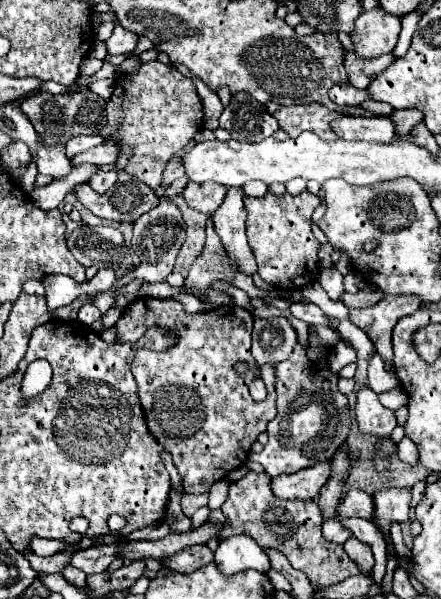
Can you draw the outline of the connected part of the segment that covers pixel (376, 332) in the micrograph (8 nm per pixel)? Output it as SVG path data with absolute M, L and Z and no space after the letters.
M384 296L376 306L350 310L350 320L362 328L368 338L374 342L380 358L392 362L392 328L402 316L410 316L420 308L416 296Z

